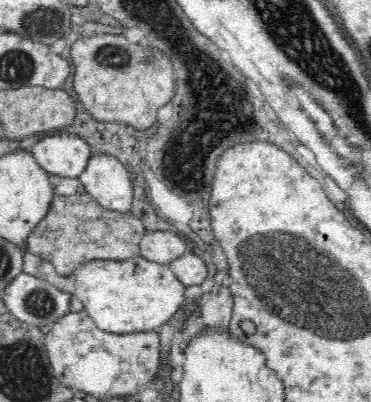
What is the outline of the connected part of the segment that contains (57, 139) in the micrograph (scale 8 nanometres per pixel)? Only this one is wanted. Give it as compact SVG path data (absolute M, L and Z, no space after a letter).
M54 131L52 136L42 138L36 146L32 146L32 158L49 174L64 178L77 178L88 166L88 158L92 156L90 145L80 137L72 138L72 134Z

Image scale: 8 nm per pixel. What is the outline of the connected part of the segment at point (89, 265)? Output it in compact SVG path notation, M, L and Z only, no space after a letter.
M142 255L124 260L92 259L85 261L84 264L77 265L72 275L75 282L73 294L81 300L84 310L100 330L117 335L158 331L181 313L186 287L176 278L170 265L152 262Z

